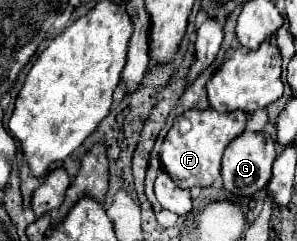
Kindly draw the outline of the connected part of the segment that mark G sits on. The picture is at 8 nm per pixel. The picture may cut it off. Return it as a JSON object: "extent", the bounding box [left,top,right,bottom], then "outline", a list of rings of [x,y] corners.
{"extent":[222,130,276,196],"outline":[[[244,130],[232,144],[228,144],[224,158],[222,158],[222,178],[224,178],[224,188],[232,194],[240,196],[250,196],[256,190],[262,190],[272,172],[272,164],[276,160],[276,142],[266,134],[266,132],[250,132]]]}

